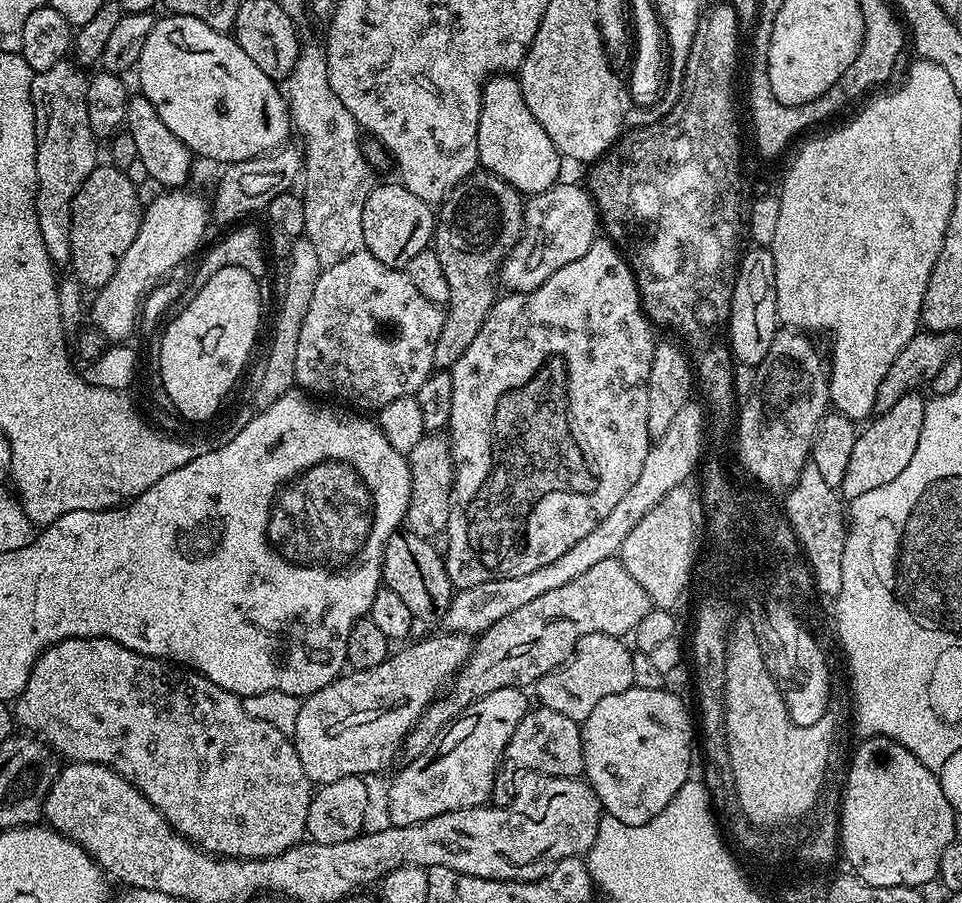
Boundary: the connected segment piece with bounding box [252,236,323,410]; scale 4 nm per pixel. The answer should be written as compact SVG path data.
M303 236L297 237L291 244L293 246L290 250L290 264L274 326L275 332L252 394L254 408L258 410L269 408L282 394L291 391L295 387L297 371L294 362L297 361L298 337L302 330L302 321L310 308L311 297L318 284L318 278L323 272L312 242Z

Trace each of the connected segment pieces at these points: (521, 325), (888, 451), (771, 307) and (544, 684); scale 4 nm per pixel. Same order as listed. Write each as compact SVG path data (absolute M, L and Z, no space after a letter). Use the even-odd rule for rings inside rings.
M607 238L596 239L590 250L578 258L578 262L562 266L562 270L550 274L550 278L546 278L546 282L532 292L504 294L493 304L486 322L482 322L482 330L478 330L466 354L462 354L450 370L454 394L450 394L450 418L446 432L452 450L452 505L447 527L449 550L443 553L443 557L448 577L457 589L530 574L530 570L538 570L538 566L546 566L548 562L562 558L562 554L593 532L625 497L637 481L650 447L646 430L646 402L650 362L657 346L657 341L652 340L652 332L654 328L640 303L640 291L636 288L632 267L621 256L620 249Z
M916 390L907 392L905 396L898 398L898 402L894 402L894 406L890 406L890 410L879 413L873 424L870 424L871 422L865 423L863 425L865 428L859 429L854 442L854 451L850 454L850 462L846 462L846 474L838 489L839 495L845 496L845 501L857 500L870 490L878 490L878 486L886 486L886 482L894 482L894 478L898 478L898 474L902 474L902 470L906 470L906 466L910 466L910 458L914 458L914 450L918 450L918 438L926 403L925 397L920 397L920 394Z
M752 246L741 255L736 268L736 282L732 286L732 313L728 319L728 342L733 357L739 363L758 366L770 350L778 331L776 314L776 279L774 258L764 246Z
M586 634L576 643L572 657L561 666L537 680L534 691L539 707L549 708L558 714L566 714L566 718L582 722L602 702L602 698L610 698L610 694L622 694L637 683L636 664L632 661L634 652L624 645L625 641L610 634Z

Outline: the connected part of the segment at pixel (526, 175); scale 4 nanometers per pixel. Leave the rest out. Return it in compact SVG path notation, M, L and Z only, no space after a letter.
M497 74L484 83L482 114L478 122L479 167L493 172L522 194L544 192L561 179L560 151L550 142L546 130L530 114L526 98L520 93L520 81L512 74Z

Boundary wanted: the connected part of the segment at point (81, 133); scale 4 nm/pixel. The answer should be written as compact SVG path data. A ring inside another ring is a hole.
M65 58L50 66L50 70L35 73L32 78L32 101L36 111L36 217L38 228L42 230L42 242L46 242L46 254L56 266L67 265L72 259L70 234L74 198L82 182L86 182L86 178L98 166L98 138L92 132L88 109L89 77L79 71L83 72L71 59Z

